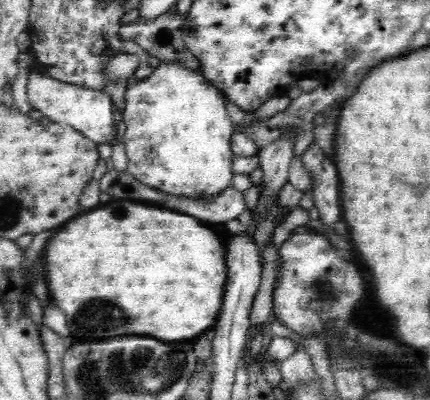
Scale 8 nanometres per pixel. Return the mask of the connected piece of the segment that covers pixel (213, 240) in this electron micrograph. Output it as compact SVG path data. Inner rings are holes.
M112 199L110 205L85 211L76 218L68 220L66 225L61 224L53 234L47 239L41 256L41 267L43 277L48 289L48 301L51 307L57 308L66 318L66 328L68 333L76 342L100 342L120 335L152 335L156 339L164 341L182 341L182 339L192 339L198 337L213 327L214 315L218 315L220 303L222 303L222 291L227 279L227 266L224 267L226 244L225 240L214 233L207 224L203 224L195 217L188 214L181 214L179 211L170 209L154 209L154 207L144 207L144 205L134 205L128 203L128 199Z

